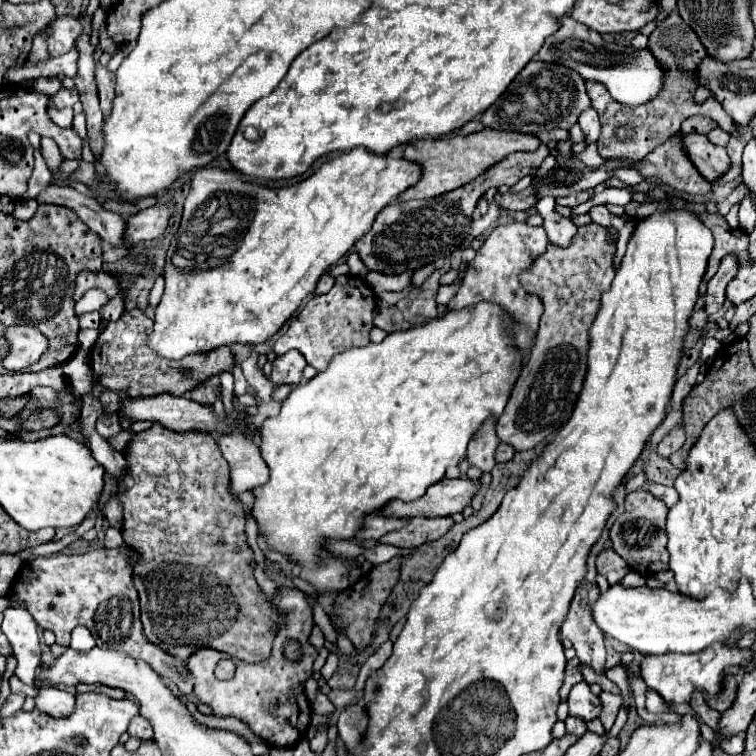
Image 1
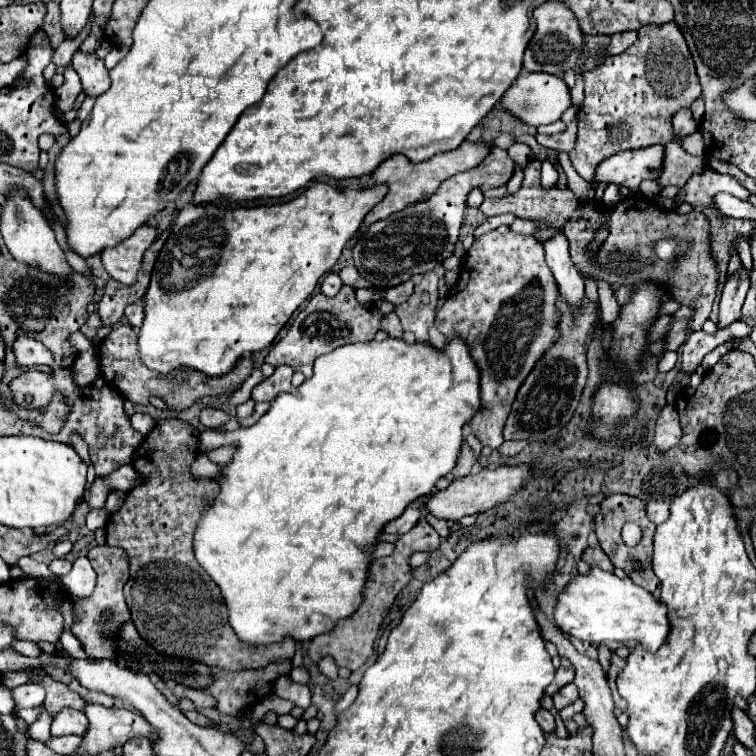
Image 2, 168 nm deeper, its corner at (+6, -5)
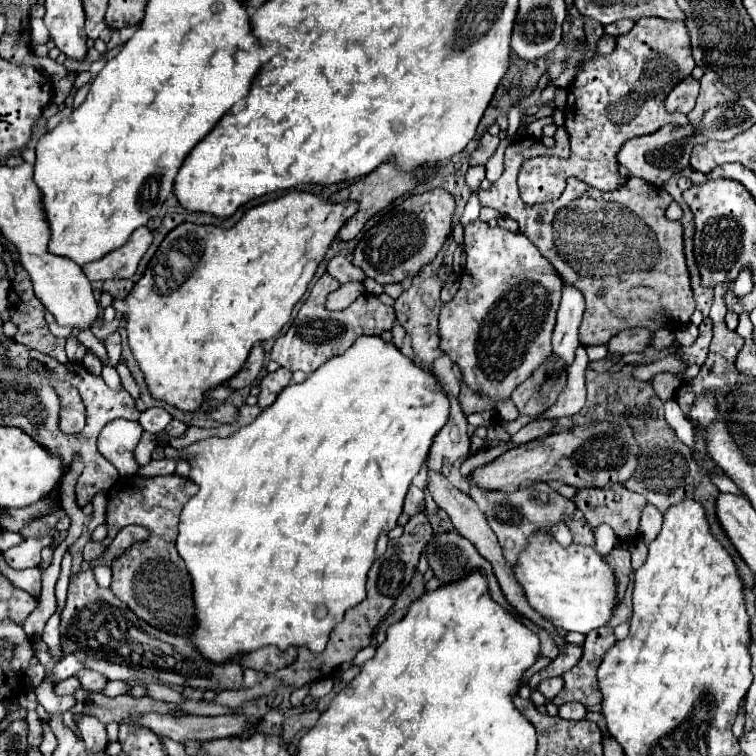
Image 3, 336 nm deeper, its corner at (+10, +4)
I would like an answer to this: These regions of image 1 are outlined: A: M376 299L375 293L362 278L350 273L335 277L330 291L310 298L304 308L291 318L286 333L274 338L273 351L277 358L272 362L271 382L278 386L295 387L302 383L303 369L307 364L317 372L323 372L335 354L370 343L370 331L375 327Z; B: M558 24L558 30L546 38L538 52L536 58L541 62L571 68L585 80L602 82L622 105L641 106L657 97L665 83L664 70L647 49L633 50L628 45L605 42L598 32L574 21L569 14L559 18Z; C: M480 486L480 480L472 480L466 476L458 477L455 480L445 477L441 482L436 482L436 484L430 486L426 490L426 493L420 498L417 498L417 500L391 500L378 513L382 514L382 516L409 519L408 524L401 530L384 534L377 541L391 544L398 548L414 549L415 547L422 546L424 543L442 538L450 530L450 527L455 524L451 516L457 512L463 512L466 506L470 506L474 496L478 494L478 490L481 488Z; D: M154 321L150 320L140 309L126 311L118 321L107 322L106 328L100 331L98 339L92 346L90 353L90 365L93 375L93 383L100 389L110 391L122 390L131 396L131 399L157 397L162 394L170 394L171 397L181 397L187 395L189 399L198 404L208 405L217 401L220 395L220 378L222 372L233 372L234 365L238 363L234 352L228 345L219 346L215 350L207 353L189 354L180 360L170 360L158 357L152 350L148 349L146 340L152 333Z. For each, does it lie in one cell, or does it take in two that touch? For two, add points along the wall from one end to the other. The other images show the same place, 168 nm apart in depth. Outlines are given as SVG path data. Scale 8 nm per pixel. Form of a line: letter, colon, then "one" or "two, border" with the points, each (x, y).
A: two, border (277, 357), (286, 351), (295, 349), (307, 363)
B: one
C: two, border (450, 517), (447, 515), (418, 515), (408, 518)
D: two, border (217, 375), (215, 374), (210, 377), (186, 394)

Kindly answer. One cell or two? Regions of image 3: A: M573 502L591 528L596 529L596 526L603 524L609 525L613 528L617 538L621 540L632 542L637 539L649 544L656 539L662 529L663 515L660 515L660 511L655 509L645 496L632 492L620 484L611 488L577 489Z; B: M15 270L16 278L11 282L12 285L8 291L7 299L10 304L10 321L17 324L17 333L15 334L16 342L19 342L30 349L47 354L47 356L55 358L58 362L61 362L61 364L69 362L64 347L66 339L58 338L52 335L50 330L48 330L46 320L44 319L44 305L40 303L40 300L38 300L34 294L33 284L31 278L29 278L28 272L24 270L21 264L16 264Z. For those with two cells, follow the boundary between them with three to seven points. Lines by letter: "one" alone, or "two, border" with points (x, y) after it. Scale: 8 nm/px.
A: two, border (648, 502), (641, 512), (636, 538)
B: one

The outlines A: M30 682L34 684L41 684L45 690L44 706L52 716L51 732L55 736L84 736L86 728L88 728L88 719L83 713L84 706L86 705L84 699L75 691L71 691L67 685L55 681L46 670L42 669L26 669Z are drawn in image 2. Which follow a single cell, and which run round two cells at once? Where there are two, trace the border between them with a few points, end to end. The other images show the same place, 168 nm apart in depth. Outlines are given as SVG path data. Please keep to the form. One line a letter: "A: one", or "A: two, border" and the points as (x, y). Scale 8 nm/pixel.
A: two, border (82, 711), (70, 706), (64, 706), (52, 717)

